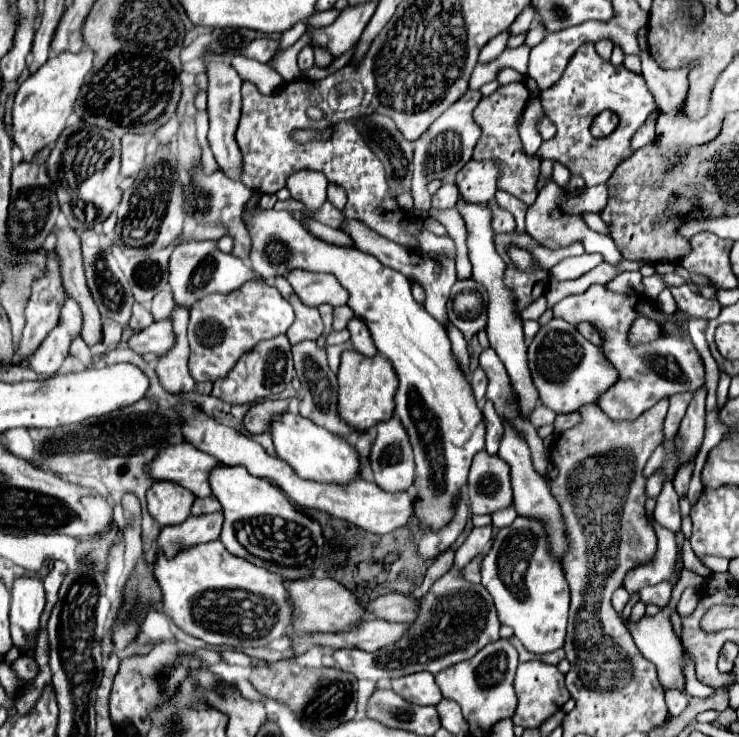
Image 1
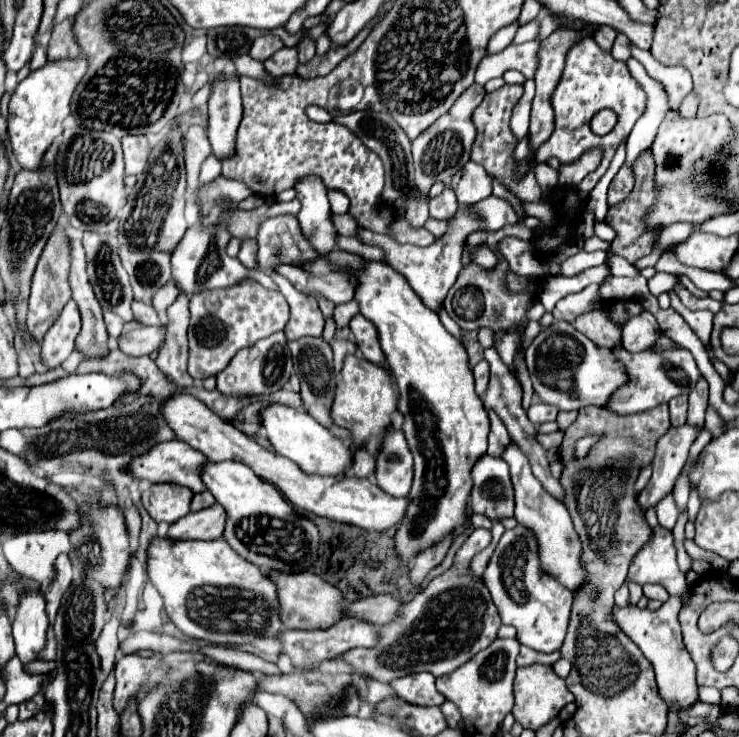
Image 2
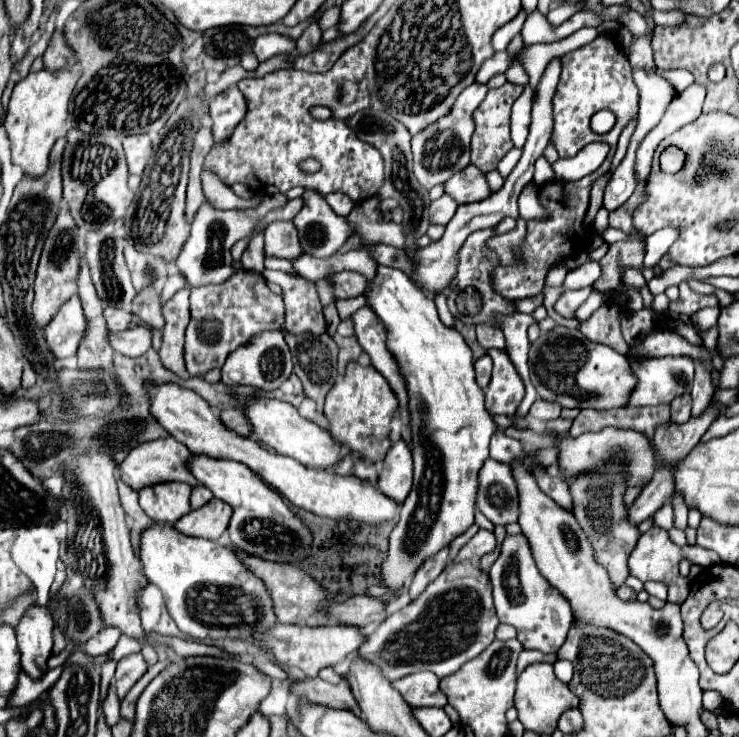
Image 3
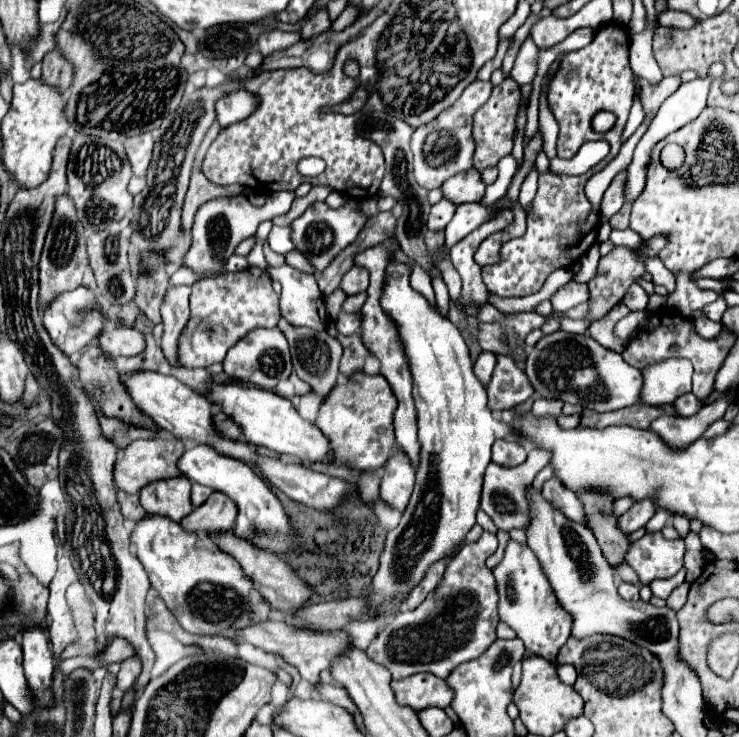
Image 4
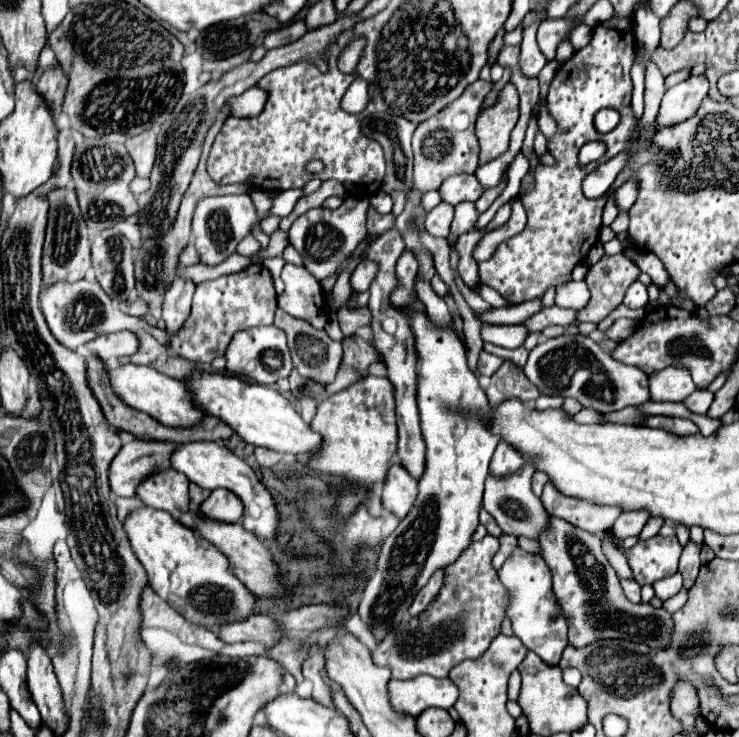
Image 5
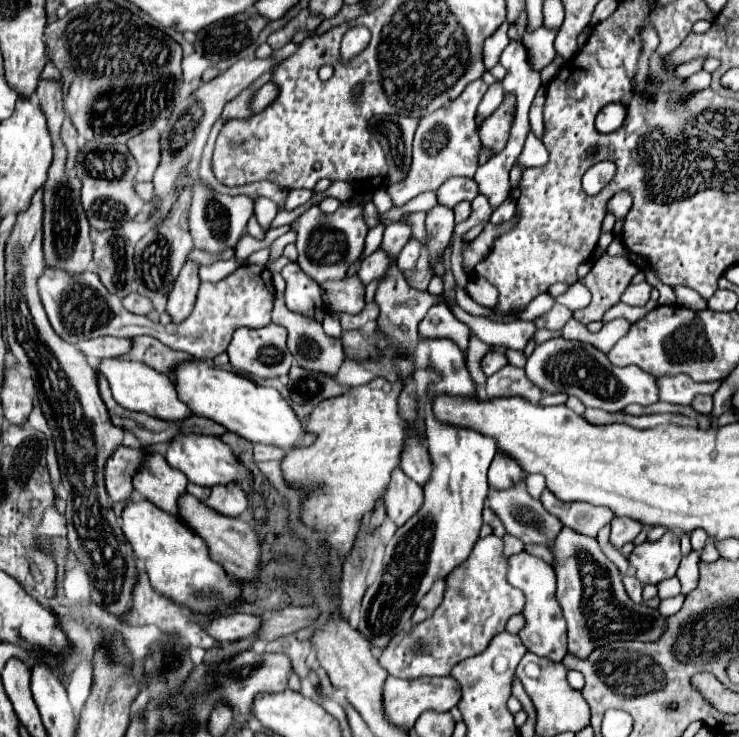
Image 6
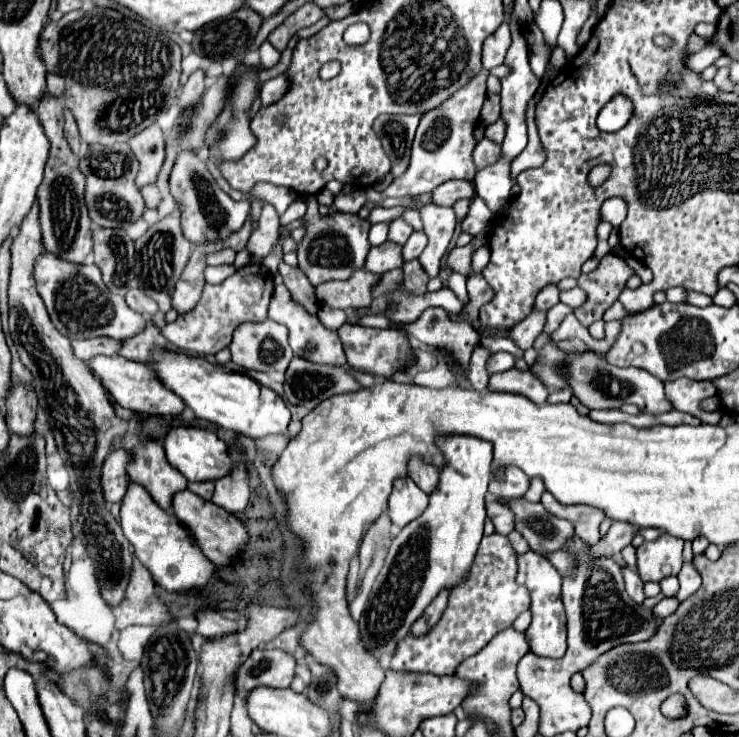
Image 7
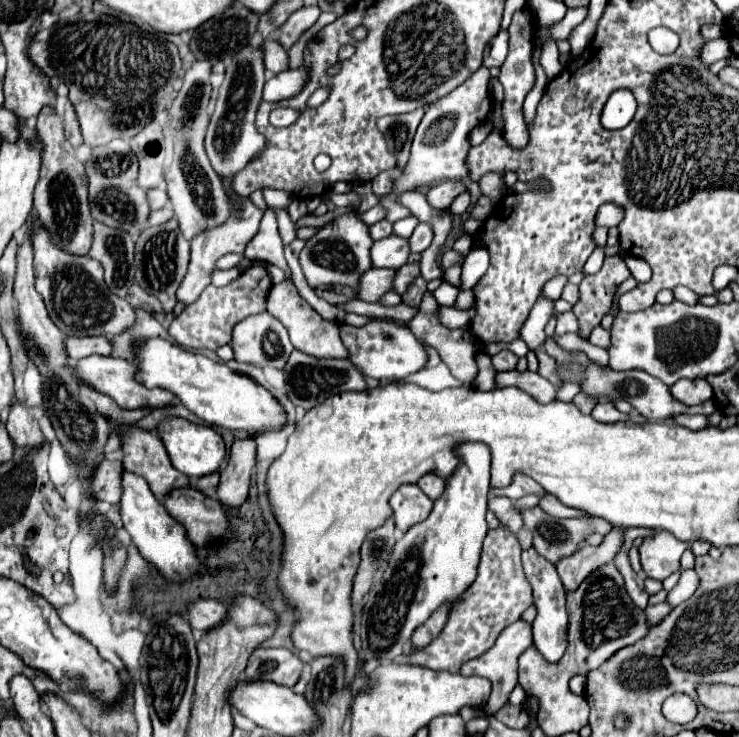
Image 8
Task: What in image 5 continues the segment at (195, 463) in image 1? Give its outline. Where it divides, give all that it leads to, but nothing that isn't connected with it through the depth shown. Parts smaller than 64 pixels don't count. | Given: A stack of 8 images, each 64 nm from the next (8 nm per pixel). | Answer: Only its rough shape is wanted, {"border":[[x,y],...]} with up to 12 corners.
{"border":[[134,438],[110,466],[116,496],[170,468],[180,444]]}

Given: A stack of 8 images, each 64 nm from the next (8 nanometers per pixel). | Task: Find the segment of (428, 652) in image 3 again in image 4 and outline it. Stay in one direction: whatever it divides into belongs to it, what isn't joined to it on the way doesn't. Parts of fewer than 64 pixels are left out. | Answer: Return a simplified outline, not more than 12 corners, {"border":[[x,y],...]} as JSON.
{"border":[[482,532],[420,608],[366,648],[392,678],[446,678],[496,640]]}

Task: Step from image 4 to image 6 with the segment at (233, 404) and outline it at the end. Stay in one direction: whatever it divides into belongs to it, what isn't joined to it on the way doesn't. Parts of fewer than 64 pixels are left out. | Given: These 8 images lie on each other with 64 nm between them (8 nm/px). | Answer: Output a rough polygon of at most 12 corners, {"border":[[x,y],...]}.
{"border":[[202,360],[176,368],[180,400],[252,444],[316,440],[276,388]]}

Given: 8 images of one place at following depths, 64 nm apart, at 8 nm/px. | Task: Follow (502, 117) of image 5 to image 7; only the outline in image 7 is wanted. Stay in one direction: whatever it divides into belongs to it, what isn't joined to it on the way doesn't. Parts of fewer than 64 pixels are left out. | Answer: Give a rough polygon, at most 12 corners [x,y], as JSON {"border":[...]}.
{"border":[[502,118],[486,126],[484,138],[494,144],[504,142],[506,124]]}

